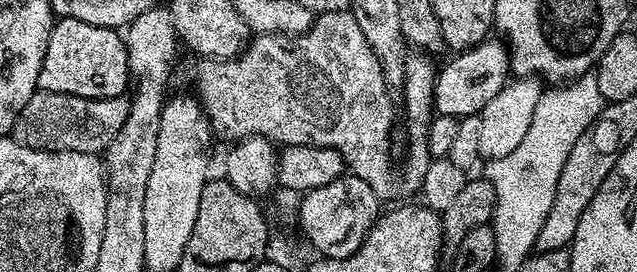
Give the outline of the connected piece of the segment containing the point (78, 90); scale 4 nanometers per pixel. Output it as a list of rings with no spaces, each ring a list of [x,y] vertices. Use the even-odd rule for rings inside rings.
[[[58,18],[48,40],[48,52],[44,52],[44,64],[40,64],[38,90],[57,94],[71,94],[81,98],[120,98],[127,93],[132,75],[128,64],[125,37],[118,30],[100,28],[96,24],[84,24],[84,20]]]

